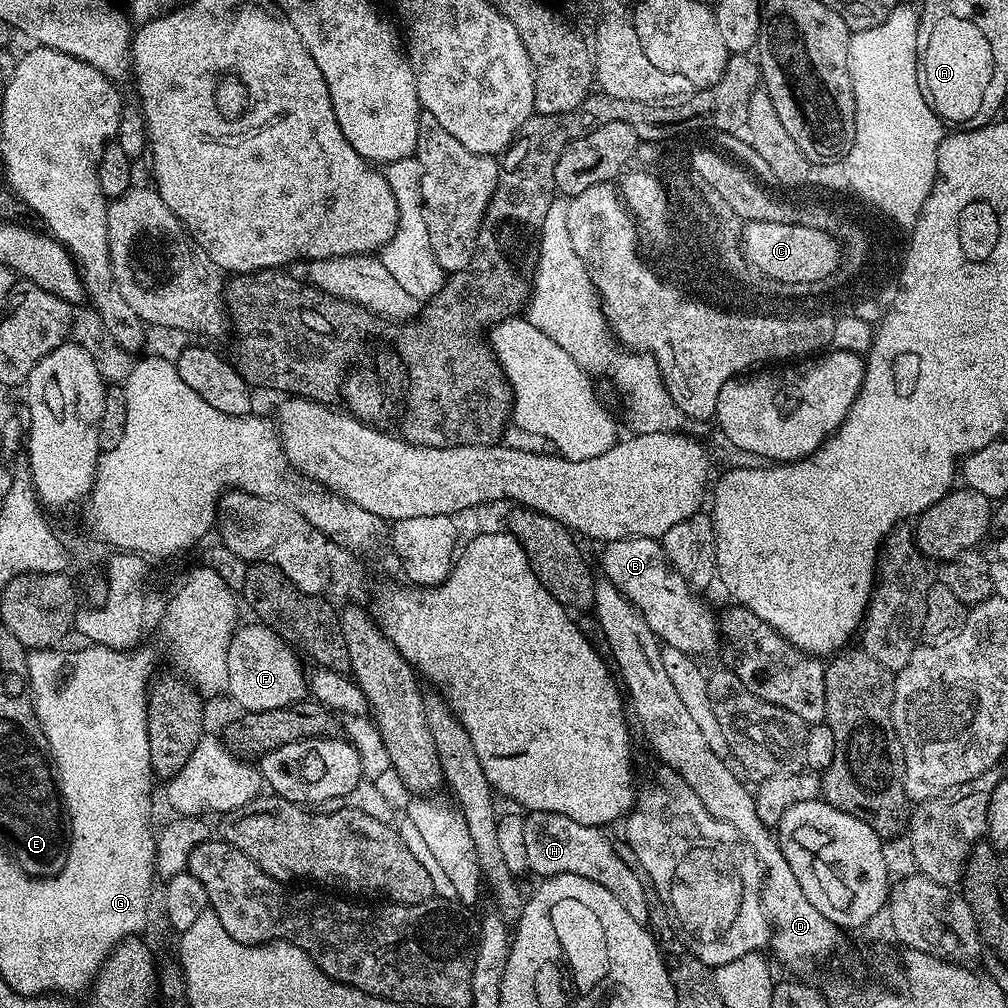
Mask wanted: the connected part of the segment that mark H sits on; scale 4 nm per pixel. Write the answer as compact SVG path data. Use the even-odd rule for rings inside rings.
M528 812L524 816L524 829L526 830L526 860L528 862L528 872L534 874L537 872L537 877L547 878L557 876L558 874L578 874L582 878L590 878L590 882L598 882L598 886L606 886L606 890L610 890L610 894L614 894L614 898L618 898L618 902L622 902L622 906L626 906L626 910L634 917L638 923L648 924L648 903L646 902L646 890L642 890L642 882L638 882L638 874L636 868L631 863L627 864L622 857L616 853L616 848L603 836L603 831L600 828L591 828L582 822L574 822L574 818L566 818L562 814L554 814L553 812Z

